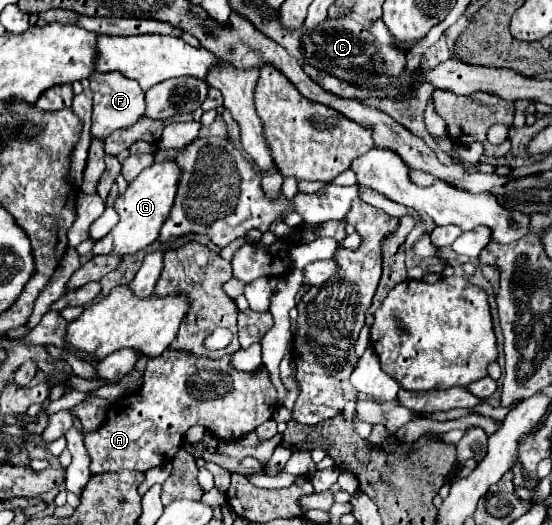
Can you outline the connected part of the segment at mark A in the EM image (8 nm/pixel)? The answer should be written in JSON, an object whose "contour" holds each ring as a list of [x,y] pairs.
{"contour":[[[169,349],[163,351],[157,359],[149,359],[145,365],[141,389],[137,393],[125,395],[123,399],[111,403],[103,425],[91,435],[85,435],[83,443],[91,457],[91,465],[89,465],[91,475],[119,473],[125,469],[145,473],[147,469],[169,463],[183,445],[183,433],[193,425],[205,427],[211,435],[215,435],[221,441],[235,441],[245,433],[255,431],[261,423],[269,421],[277,407],[277,389],[271,383],[269,373],[261,369],[253,373],[235,371],[229,365],[229,357],[231,355],[225,355],[215,361],[207,357],[199,357],[199,367],[197,367],[197,359],[193,355]]]}

